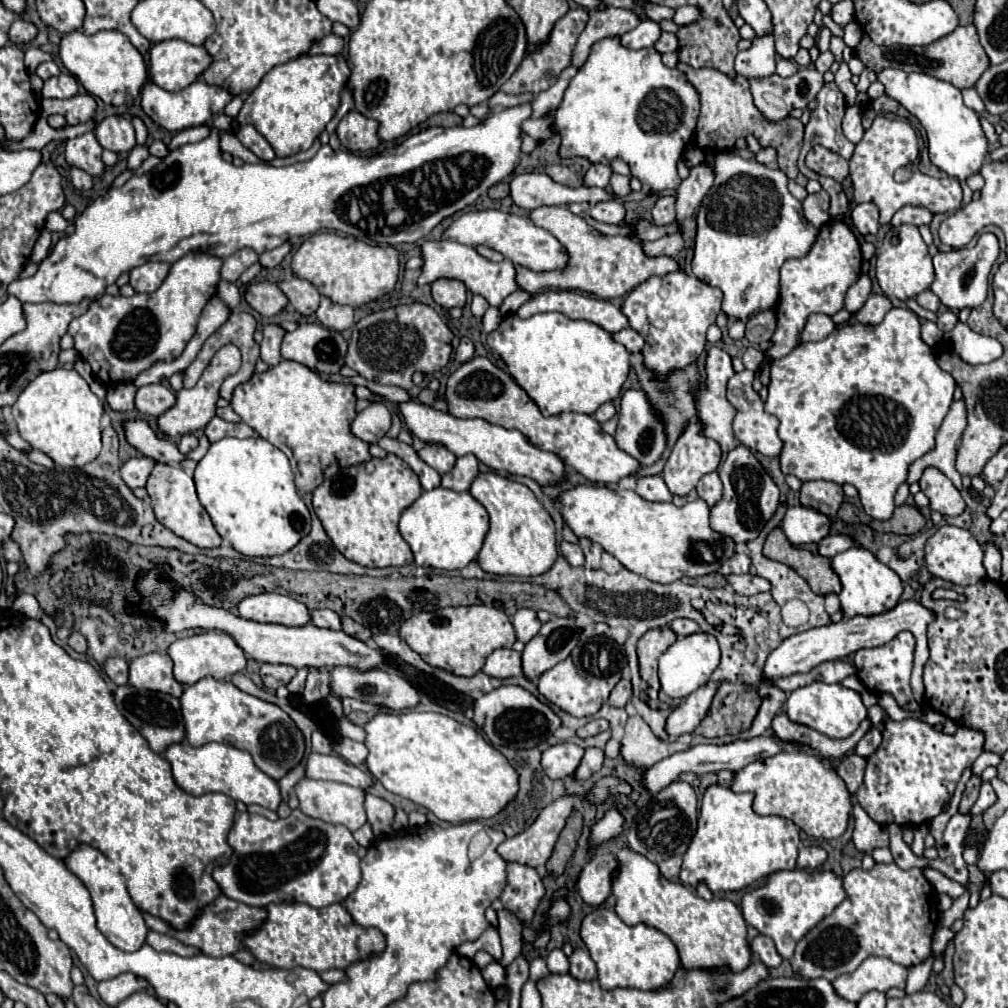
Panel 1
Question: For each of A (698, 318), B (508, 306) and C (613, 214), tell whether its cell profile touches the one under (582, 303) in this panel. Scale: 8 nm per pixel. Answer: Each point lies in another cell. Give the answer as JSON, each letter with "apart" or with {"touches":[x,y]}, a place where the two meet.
{"A":{"touches":[623,314]},"B":{"touches":[523,303]},"C":"apart"}

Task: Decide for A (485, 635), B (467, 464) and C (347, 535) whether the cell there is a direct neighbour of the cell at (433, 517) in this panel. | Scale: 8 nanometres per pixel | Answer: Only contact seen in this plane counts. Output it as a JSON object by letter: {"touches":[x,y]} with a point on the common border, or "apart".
{"A":"apart","B":{"touches":[453,489]},"C":{"touches":[400,532]}}

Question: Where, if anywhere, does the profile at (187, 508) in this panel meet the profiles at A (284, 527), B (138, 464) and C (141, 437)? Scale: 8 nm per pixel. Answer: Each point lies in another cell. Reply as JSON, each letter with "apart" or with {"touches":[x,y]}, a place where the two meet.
{"A":{"touches":[204,507]},"B":{"touches":[149,475]},"C":{"touches":[168,463]}}

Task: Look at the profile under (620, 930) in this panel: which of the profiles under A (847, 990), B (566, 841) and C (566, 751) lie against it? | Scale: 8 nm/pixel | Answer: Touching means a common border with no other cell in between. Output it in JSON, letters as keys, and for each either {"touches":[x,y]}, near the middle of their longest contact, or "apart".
{"A":"apart","B":"apart","C":"apart"}

